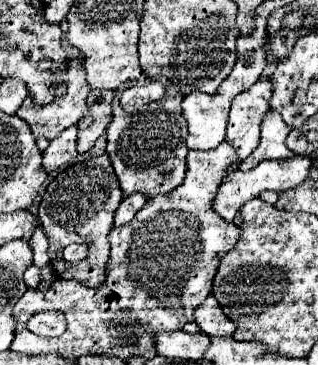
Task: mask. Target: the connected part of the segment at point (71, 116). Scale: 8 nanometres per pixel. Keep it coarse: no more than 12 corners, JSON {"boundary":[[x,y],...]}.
{"boundary":[[81,63],[53,67],[67,93],[47,107],[29,97],[17,111],[35,137],[55,139],[87,115]]}

